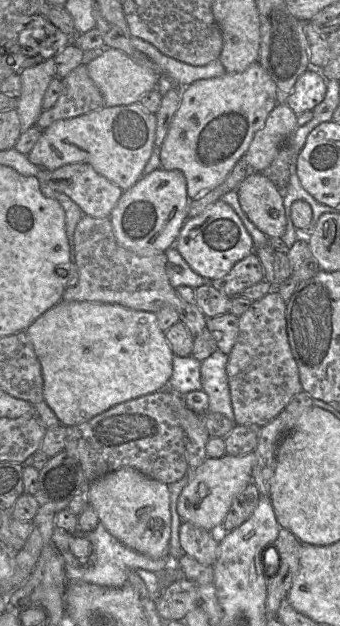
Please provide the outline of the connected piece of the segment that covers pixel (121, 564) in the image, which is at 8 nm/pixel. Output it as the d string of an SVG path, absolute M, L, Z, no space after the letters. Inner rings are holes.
M101 523L93 531L85 534L72 534L56 527L52 536L52 542L65 560L68 583L81 582L108 588L118 588L128 582L130 572L142 569L156 573L163 570L166 566L169 567L173 563L178 562L178 558L172 557L169 553L162 558L154 559L127 547L112 536ZM76 535L85 535L92 544L92 554L86 564L78 560L70 550L70 543Z

